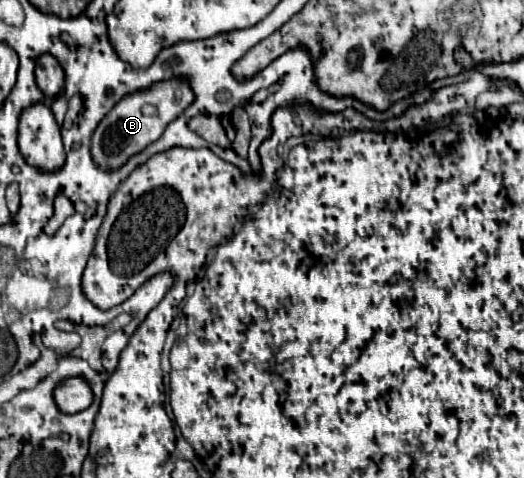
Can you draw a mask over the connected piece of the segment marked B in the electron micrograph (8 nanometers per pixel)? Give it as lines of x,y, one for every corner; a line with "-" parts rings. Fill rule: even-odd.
171,79
161,81
145,91
137,91
133,95
125,95
99,123
91,139
91,155
97,167
105,171
117,171
123,167
133,155
141,153
147,145
157,141
165,127
193,101
193,91
185,81
-
151,105
153,109
147,109

